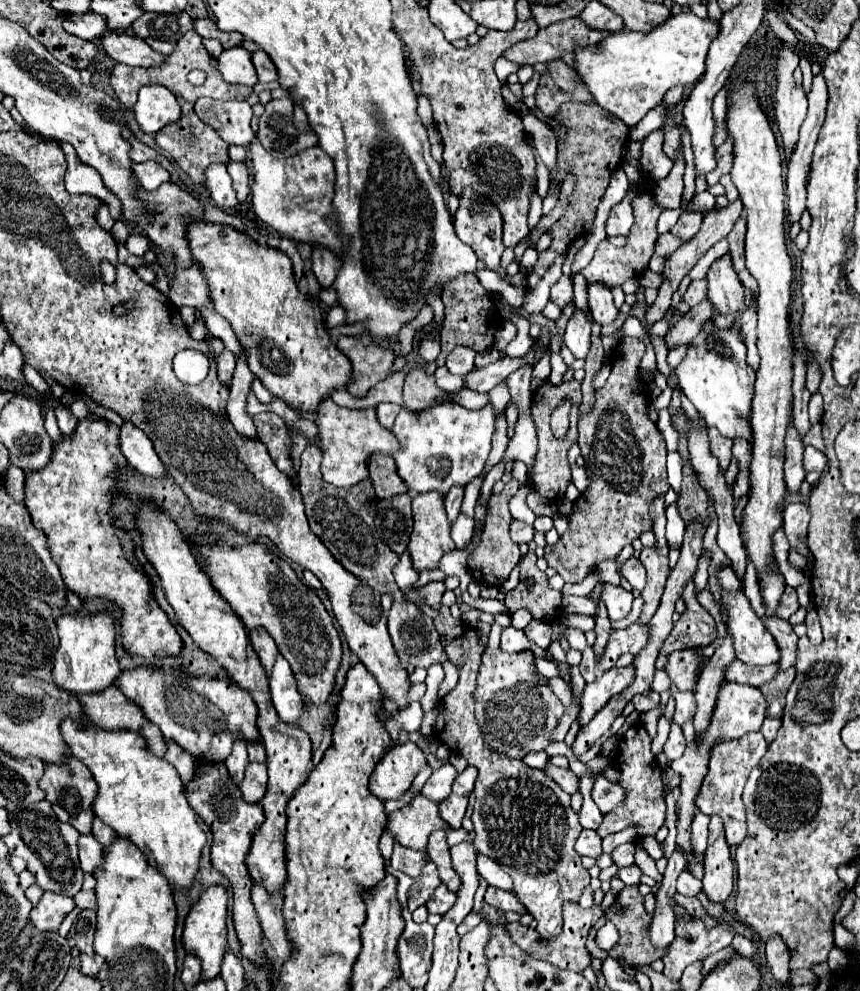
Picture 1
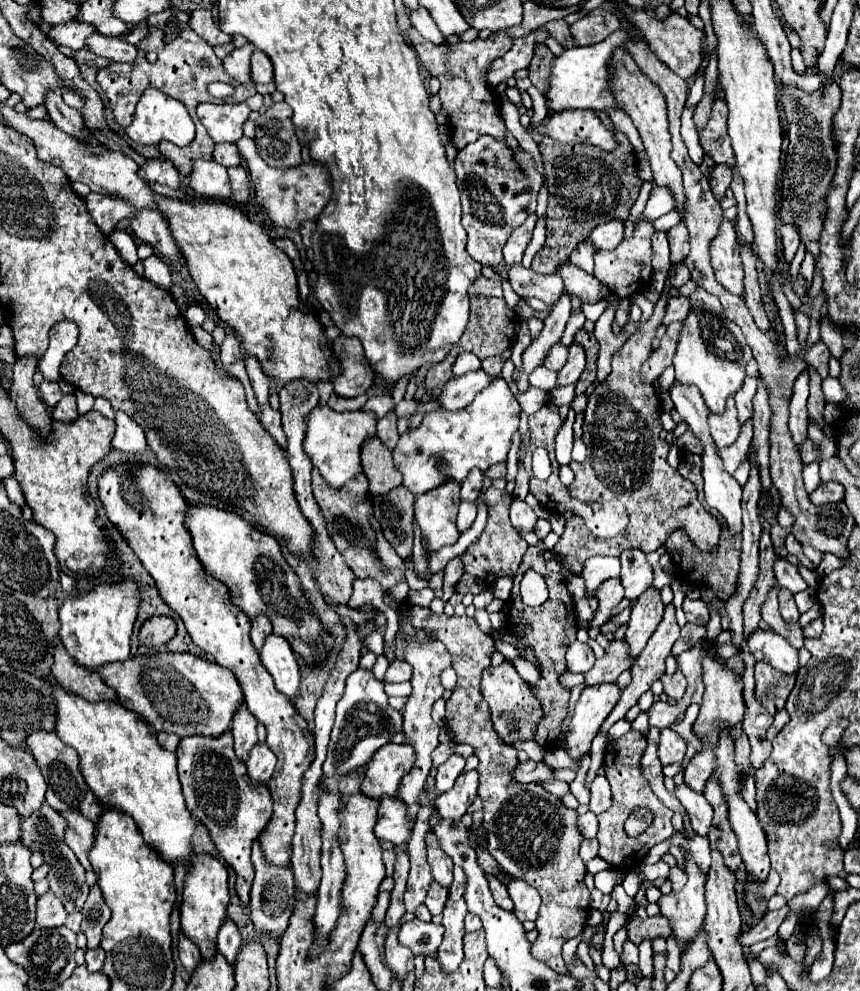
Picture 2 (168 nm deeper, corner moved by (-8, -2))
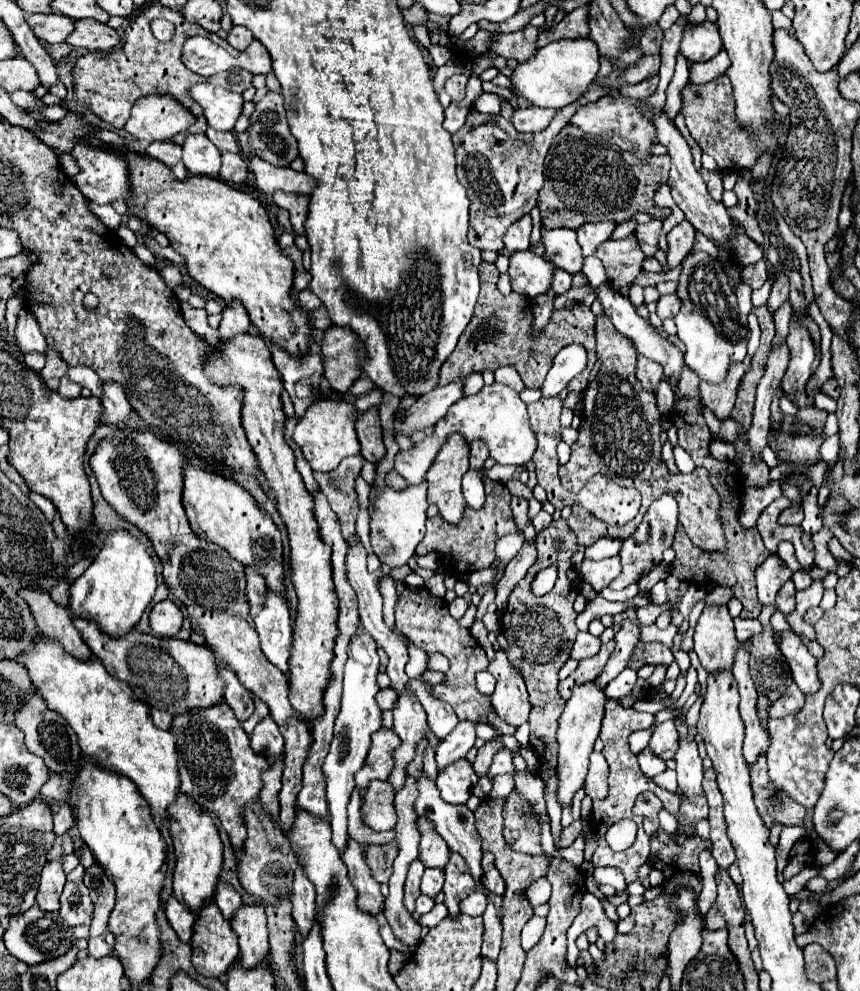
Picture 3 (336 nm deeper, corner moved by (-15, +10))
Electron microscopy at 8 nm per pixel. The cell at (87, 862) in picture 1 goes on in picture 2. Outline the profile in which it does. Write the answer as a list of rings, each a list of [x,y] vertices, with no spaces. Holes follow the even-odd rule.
[[[69,811],[63,813],[63,817],[69,821],[69,827],[65,829],[65,843],[75,851],[77,859],[81,861],[81,865],[91,865],[89,863],[89,851],[93,847],[93,839],[95,839],[95,825],[83,817],[77,811]]]

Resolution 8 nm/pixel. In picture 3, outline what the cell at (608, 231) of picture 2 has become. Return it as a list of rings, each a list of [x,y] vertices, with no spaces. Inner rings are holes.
[[[600,221],[600,223],[584,223],[584,227],[576,229],[578,233],[578,243],[584,251],[584,257],[592,255],[600,243],[610,239],[616,223],[612,221]]]

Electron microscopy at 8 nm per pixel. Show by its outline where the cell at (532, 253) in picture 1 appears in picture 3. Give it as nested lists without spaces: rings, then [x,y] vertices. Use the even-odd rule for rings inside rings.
[[[516,251],[510,257],[508,275],[514,293],[536,297],[550,289],[554,265],[532,251]]]

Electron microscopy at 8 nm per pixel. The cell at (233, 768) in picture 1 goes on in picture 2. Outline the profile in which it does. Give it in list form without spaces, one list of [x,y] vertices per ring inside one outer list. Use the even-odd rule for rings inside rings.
[[[245,705],[239,707],[237,715],[233,717],[233,739],[235,739],[235,755],[243,759],[249,759],[249,751],[255,747],[257,743],[257,733],[255,733],[255,727],[257,727],[257,719],[247,711]]]

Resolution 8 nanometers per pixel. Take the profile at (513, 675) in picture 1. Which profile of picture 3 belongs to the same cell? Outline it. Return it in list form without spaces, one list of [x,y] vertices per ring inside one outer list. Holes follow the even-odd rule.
[[[498,651],[488,671],[496,677],[496,691],[490,697],[494,711],[508,723],[520,725],[528,721],[530,703],[522,675],[508,663],[504,651]]]

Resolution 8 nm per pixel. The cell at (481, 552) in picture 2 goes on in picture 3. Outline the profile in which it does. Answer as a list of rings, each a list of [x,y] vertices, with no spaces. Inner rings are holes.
[[[484,477],[484,487],[486,487],[486,503],[480,511],[474,511],[470,507],[466,507],[464,517],[460,519],[458,525],[452,525],[448,521],[444,521],[440,515],[432,517],[426,521],[426,535],[420,541],[416,555],[426,555],[430,551],[438,551],[440,555],[440,563],[442,569],[450,569],[452,573],[466,573],[466,571],[478,571],[478,569],[486,569],[494,563],[496,553],[494,553],[494,543],[496,539],[500,539],[502,535],[508,533],[516,533],[518,527],[512,519],[512,511],[510,511],[510,491],[502,485],[496,483],[488,477]]]

